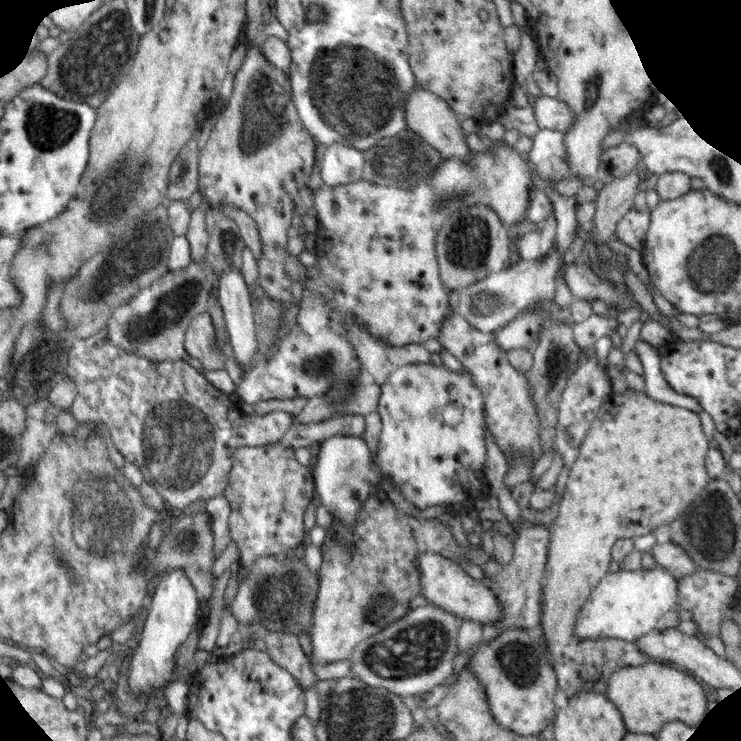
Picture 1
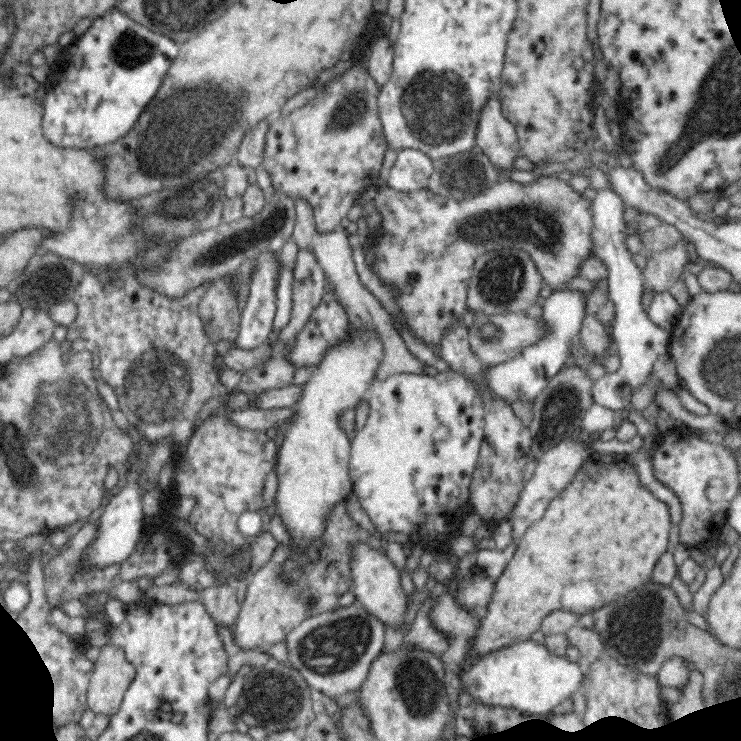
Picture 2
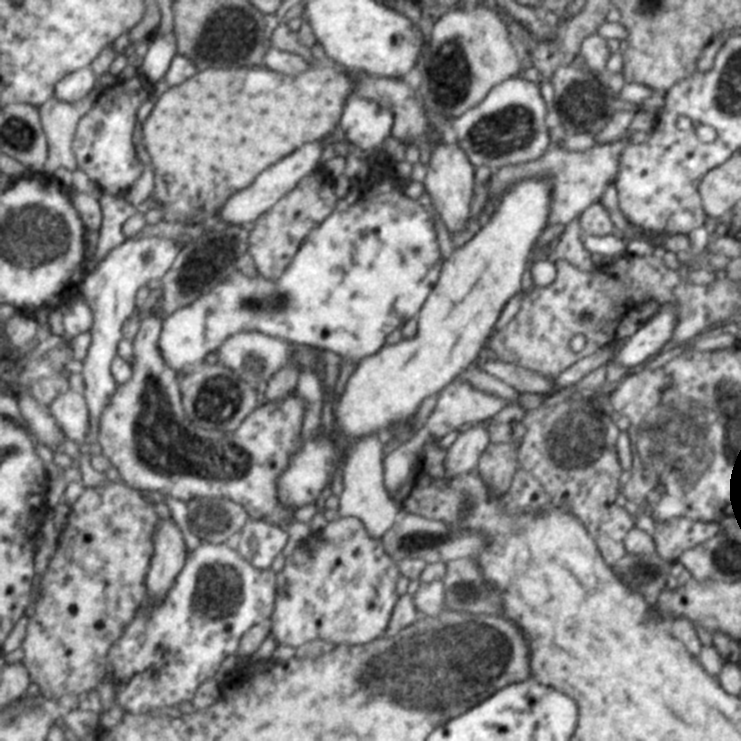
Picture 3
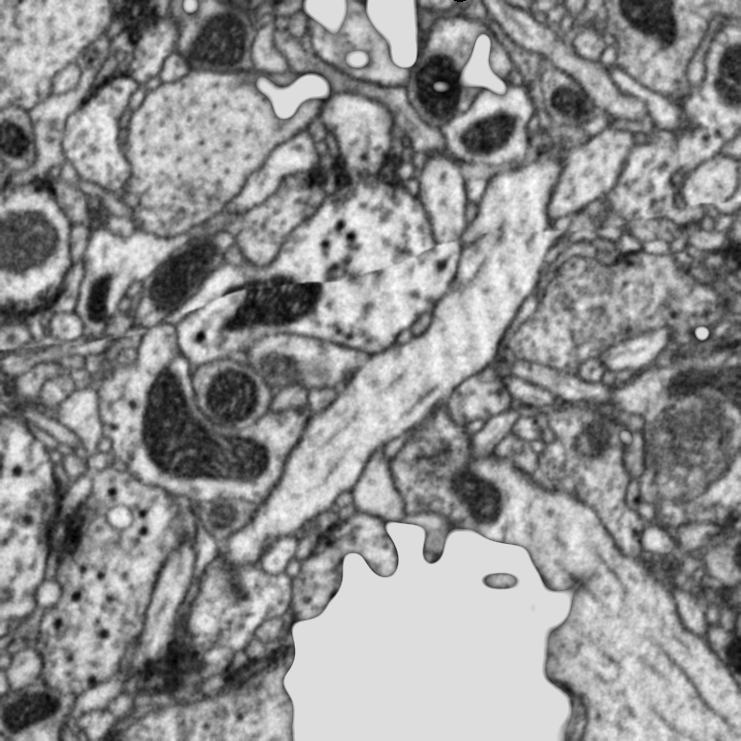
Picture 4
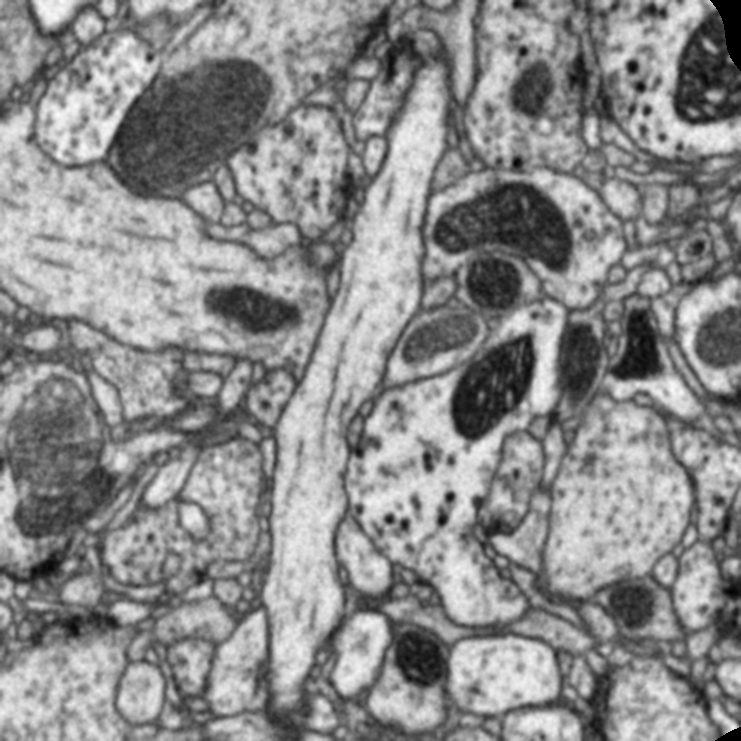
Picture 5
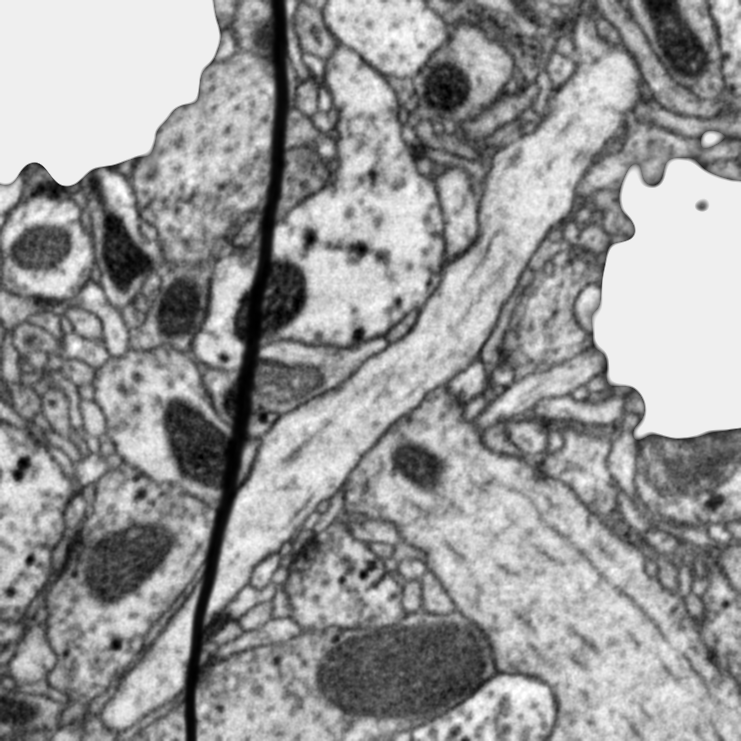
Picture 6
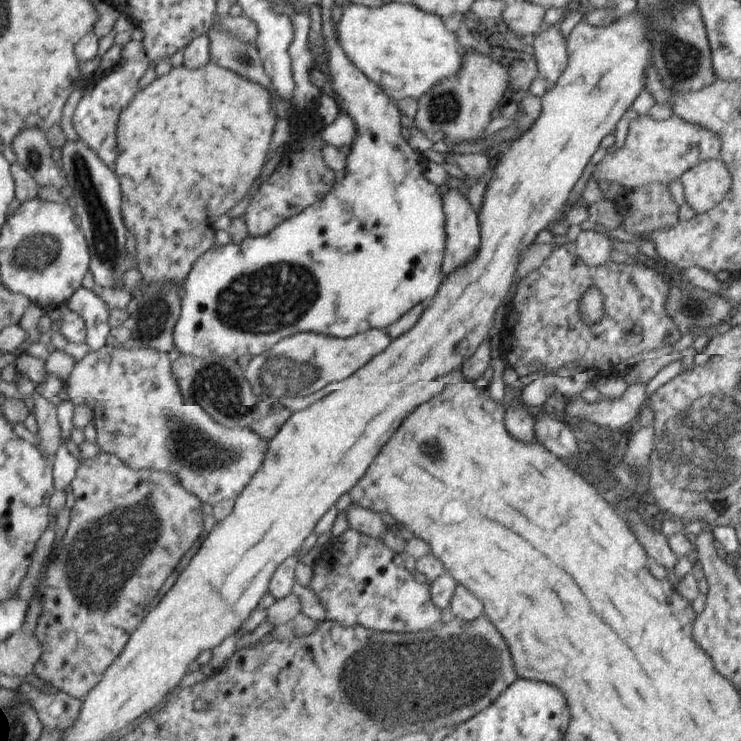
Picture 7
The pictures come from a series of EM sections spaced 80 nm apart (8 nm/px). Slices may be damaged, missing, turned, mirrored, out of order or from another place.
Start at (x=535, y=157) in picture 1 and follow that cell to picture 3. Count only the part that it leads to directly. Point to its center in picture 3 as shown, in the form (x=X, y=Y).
(x=111, y=292)

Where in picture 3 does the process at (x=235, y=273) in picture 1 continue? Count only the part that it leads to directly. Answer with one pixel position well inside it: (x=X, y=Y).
(x=463, y=457)

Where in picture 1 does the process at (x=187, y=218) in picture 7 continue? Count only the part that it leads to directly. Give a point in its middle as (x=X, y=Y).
(x=640, y=467)

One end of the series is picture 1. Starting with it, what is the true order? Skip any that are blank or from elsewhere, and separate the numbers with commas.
1, 2, 3, 4, 5, 6, 7

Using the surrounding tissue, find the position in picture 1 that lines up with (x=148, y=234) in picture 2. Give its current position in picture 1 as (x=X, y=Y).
(x=111, y=293)

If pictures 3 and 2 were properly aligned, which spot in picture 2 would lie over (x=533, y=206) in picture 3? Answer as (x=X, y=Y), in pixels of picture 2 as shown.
(x=283, y=585)

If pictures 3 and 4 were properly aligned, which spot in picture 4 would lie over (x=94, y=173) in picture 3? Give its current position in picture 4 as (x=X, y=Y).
(x=82, y=175)

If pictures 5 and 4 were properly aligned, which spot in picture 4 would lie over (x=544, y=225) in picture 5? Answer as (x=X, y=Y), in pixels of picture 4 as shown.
(x=163, y=423)

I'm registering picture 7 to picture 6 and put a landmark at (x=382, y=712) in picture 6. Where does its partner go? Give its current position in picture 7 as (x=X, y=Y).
(x=406, y=717)

